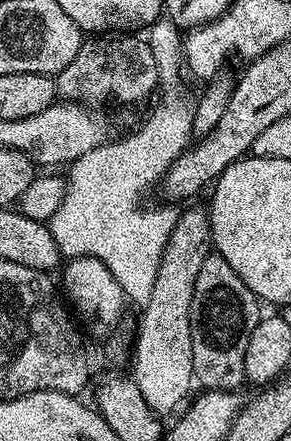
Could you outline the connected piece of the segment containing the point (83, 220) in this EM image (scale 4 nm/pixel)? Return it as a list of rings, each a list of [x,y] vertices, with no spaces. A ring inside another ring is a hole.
[[[161,16],[148,29],[148,40],[152,47],[152,55],[156,59],[156,71],[160,82],[160,93],[163,93],[162,106],[139,127],[135,133],[127,135],[123,141],[107,140],[105,145],[88,151],[88,155],[80,155],[80,159],[71,161],[65,174],[66,190],[64,201],[56,207],[56,215],[52,215],[49,227],[52,239],[56,239],[56,247],[63,258],[95,257],[112,271],[116,283],[120,283],[127,302],[141,307],[148,303],[148,295],[152,295],[152,287],[156,284],[156,271],[160,271],[160,259],[164,255],[164,247],[168,247],[168,239],[178,222],[179,210],[173,204],[146,205],[150,192],[165,177],[172,163],[181,153],[185,153],[194,137],[194,107],[182,94],[182,73],[184,77],[184,58],[182,56],[183,30],[168,16]]]

